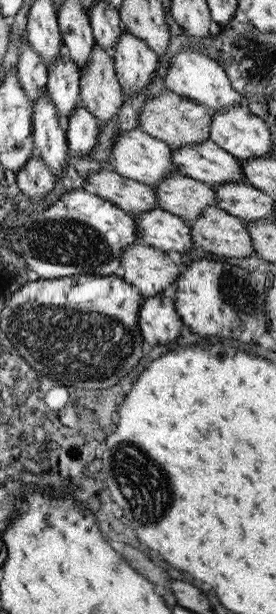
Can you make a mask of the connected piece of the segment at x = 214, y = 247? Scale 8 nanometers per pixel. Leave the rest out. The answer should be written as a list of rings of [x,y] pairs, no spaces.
[[[204,208],[201,216],[188,225],[192,241],[206,252],[236,258],[255,252],[246,223],[221,208]]]

